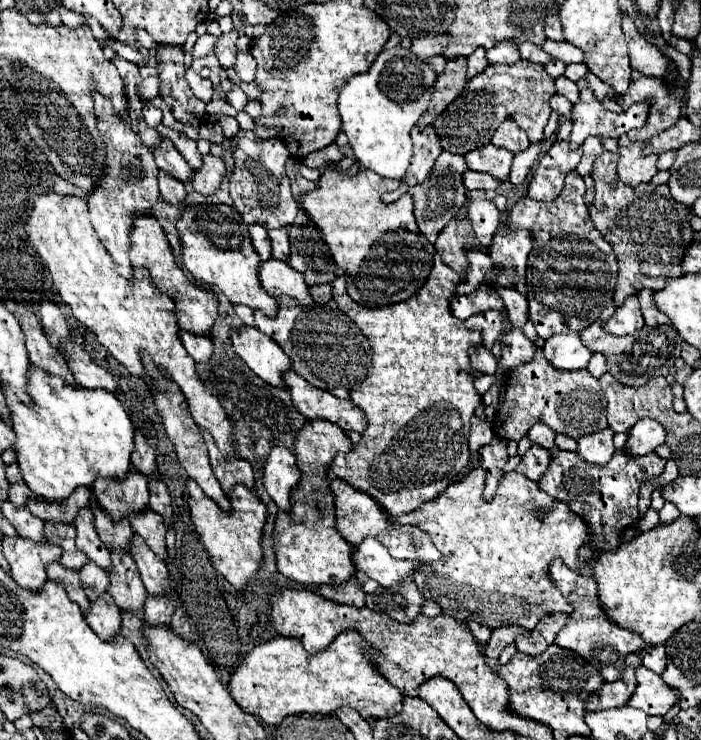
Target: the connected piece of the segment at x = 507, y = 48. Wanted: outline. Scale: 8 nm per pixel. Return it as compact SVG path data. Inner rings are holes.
M499 42L495 48L487 50L489 64L515 64L521 60L519 46L515 42Z

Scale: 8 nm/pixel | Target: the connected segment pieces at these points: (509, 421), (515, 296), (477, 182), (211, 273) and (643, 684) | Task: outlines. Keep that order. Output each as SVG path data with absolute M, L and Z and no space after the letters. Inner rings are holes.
M537 350L531 362L507 372L505 396L491 428L499 438L521 440L535 422L545 422L557 434L573 438L607 428L607 400L601 394L599 380L587 370L555 370L555 366L543 358L543 352Z
M495 288L495 290L503 298L505 310L509 314L509 320L513 322L513 326L523 328L523 324L527 322L527 298L523 298L523 294L519 294L511 288Z
M467 170L467 174L463 174L463 182L465 182L467 190L479 190L479 188L497 190L501 186L501 182L497 178L491 178L491 174L473 172L473 170Z
M203 204L185 208L181 220L177 222L177 230L183 242L183 264L197 280L217 286L233 304L261 310L271 318L279 312L277 300L269 296L259 282L261 258L259 254L255 254L247 224L237 210L225 204Z
M639 666L637 670L637 690L629 700L629 706L641 708L647 714L665 716L671 706L679 702L679 694L673 686L667 686L661 676Z

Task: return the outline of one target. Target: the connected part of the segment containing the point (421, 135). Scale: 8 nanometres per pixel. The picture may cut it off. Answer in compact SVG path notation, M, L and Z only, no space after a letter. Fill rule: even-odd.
M417 126L411 132L413 136L413 144L415 144L415 154L413 154L413 162L407 170L407 176L413 178L415 182L423 182L427 178L427 174L431 172L437 156L441 154L441 142L439 136L435 134L433 126L427 126L423 130L419 130Z

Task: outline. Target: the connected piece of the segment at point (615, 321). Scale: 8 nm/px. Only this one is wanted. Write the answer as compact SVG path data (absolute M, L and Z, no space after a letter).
M635 294L631 298L627 298L627 302L623 302L615 310L615 314L605 324L605 330L611 332L611 334L617 334L617 336L623 336L623 334L637 332L643 326L645 326L645 320L643 320L643 314L641 314L639 296Z

